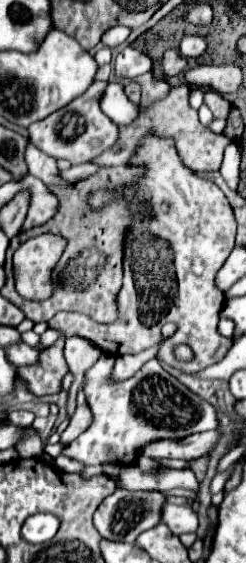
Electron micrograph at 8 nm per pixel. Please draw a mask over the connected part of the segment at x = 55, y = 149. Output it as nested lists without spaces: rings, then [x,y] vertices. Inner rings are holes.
[[[94,81],[84,95],[70,101],[66,107],[54,111],[46,119],[28,127],[28,139],[46,155],[54,159],[68,159],[72,165],[88,163],[96,155],[110,149],[118,139],[118,127],[100,111],[98,101],[106,89],[106,81]]]

